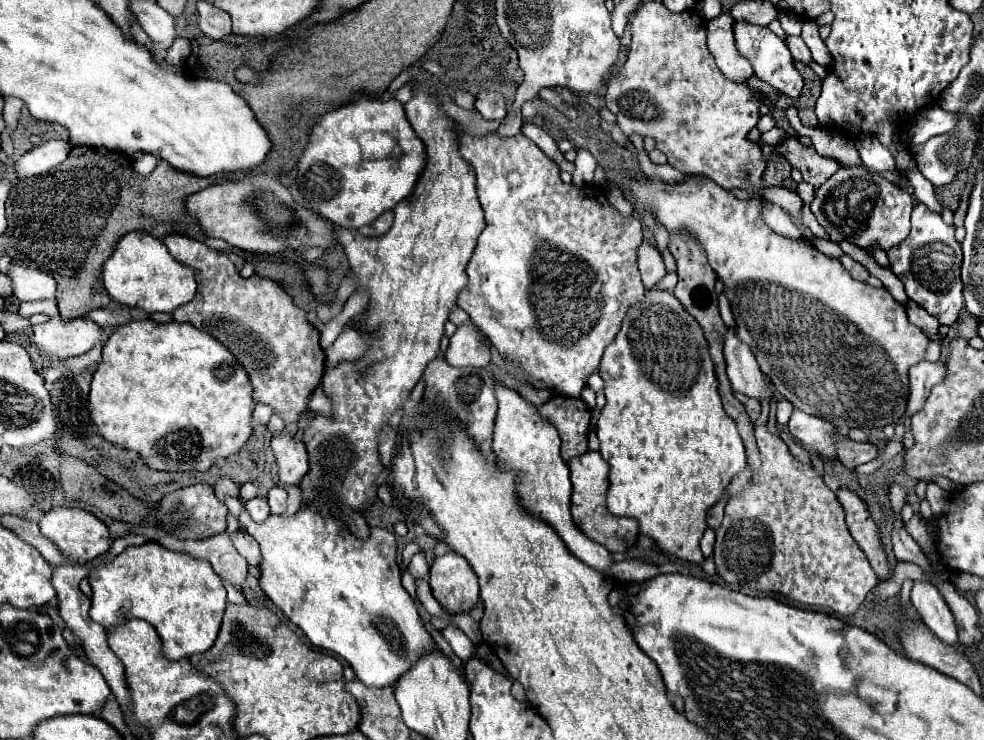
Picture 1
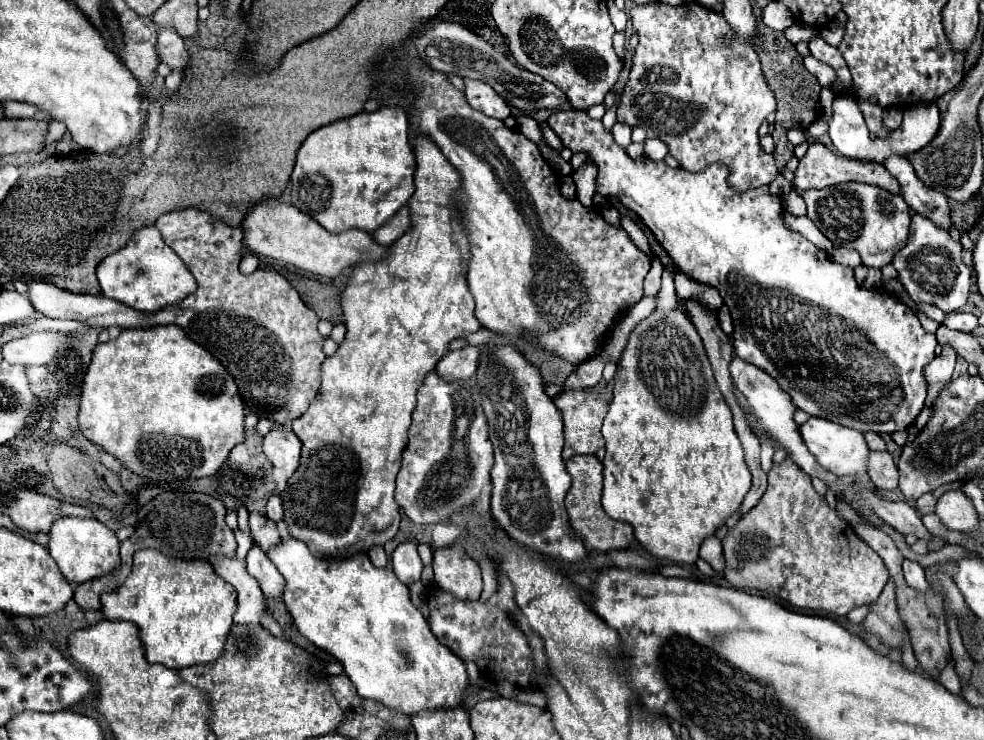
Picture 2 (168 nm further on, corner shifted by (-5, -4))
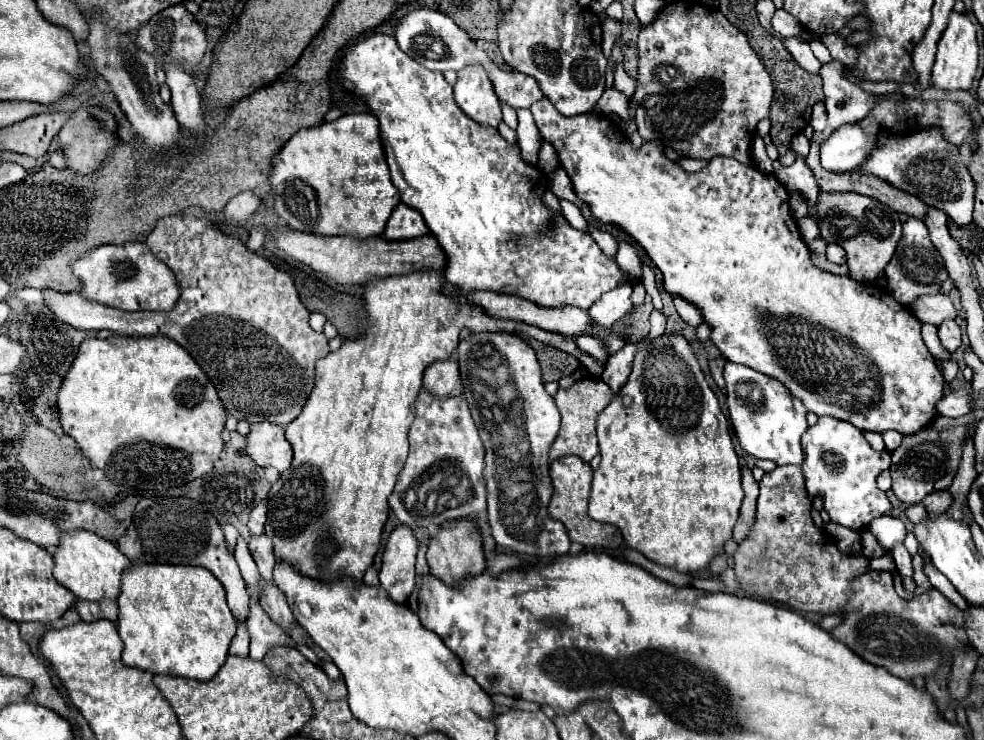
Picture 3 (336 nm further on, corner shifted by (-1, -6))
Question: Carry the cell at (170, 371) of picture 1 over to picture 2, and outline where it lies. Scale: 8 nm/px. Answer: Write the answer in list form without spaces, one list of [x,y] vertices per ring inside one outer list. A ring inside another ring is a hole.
[[[158,325],[158,327],[148,327],[148,329],[124,329],[116,339],[108,343],[100,343],[94,349],[92,363],[86,371],[84,387],[82,387],[82,399],[80,399],[80,413],[78,413],[78,423],[80,431],[86,439],[92,443],[100,445],[106,453],[112,453],[118,457],[124,467],[128,467],[132,473],[154,479],[154,481],[180,481],[180,479],[192,479],[192,477],[210,477],[218,473],[222,463],[228,459],[230,451],[244,441],[244,419],[246,419],[246,403],[242,401],[242,395],[238,393],[236,381],[226,373],[224,365],[202,345],[196,341],[190,341],[186,333],[178,325]]]

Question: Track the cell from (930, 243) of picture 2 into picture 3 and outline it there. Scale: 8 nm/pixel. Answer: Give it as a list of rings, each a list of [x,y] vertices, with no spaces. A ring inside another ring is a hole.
[[[910,217],[904,227],[902,227],[902,239],[896,247],[894,257],[890,259],[890,263],[884,269],[886,281],[888,281],[888,291],[890,295],[902,303],[908,305],[914,299],[918,299],[920,295],[934,295],[940,291],[940,283],[948,279],[948,271],[944,267],[944,261],[940,257],[940,253],[934,249],[930,237],[928,237],[928,229],[924,225],[924,221]]]

